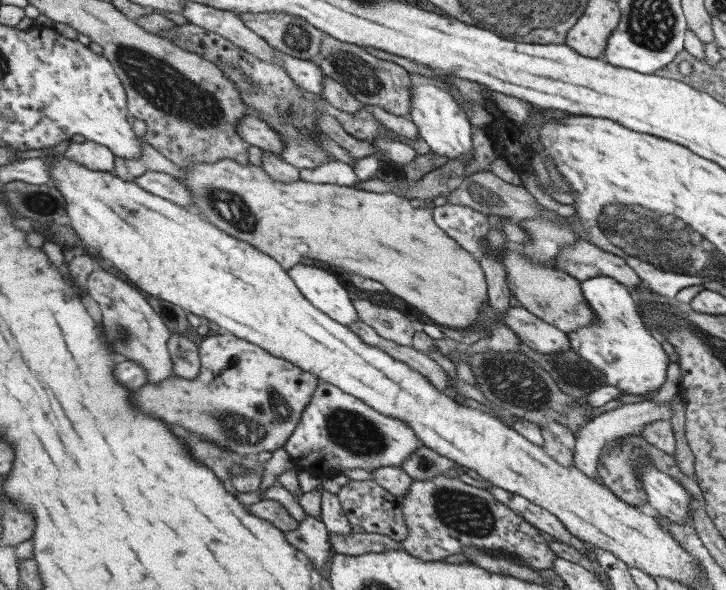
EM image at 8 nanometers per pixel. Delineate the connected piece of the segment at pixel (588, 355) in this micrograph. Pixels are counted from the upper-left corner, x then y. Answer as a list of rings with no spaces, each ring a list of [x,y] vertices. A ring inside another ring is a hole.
[[[609,276],[587,278],[580,281],[579,288],[595,317],[589,325],[566,333],[571,351],[603,375],[606,386],[617,388],[621,395],[657,394],[665,383],[670,361],[659,338],[641,321],[630,291]]]

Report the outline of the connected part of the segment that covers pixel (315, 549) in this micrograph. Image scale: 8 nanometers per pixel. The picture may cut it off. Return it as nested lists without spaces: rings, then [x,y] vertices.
[[[305,514],[305,518],[298,522],[295,530],[283,531],[286,544],[291,544],[295,550],[303,552],[313,568],[321,570],[331,556],[331,547],[328,542],[328,532],[321,520]]]

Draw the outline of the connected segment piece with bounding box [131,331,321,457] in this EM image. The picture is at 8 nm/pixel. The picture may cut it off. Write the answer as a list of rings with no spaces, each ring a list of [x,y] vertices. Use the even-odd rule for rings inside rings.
[[[231,333],[205,336],[199,347],[200,370],[194,380],[184,380],[172,374],[160,384],[144,384],[131,391],[131,402],[137,412],[159,418],[161,422],[171,422],[215,445],[225,447],[237,457],[252,456],[258,452],[271,452],[281,448],[293,432],[301,417],[302,410],[309,404],[320,379],[294,366],[291,362],[272,356],[256,344],[241,340]]]

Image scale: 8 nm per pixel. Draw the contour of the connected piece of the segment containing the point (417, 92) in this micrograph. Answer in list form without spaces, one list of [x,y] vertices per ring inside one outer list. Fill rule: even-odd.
[[[431,84],[409,86],[411,104],[409,104],[409,120],[417,127],[417,134],[429,146],[429,152],[448,160],[469,160],[472,156],[471,134],[473,126],[464,111],[455,102],[447,88],[439,88]]]

